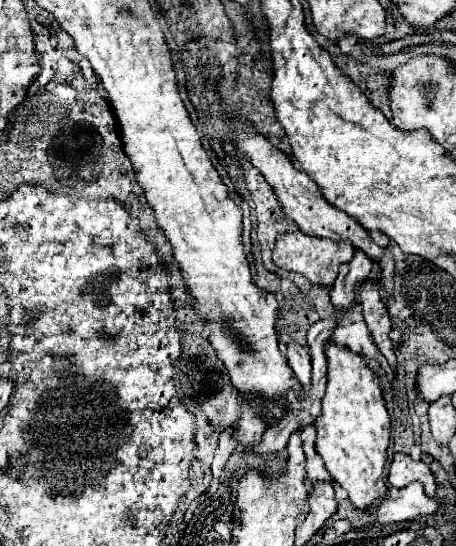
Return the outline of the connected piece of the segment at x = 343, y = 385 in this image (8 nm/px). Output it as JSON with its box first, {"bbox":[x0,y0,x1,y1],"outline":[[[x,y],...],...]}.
{"bbox":[315,343,389,511],"outline":[[[333,343],[327,345],[325,353],[329,361],[329,373],[327,391],[321,399],[323,413],[315,421],[317,453],[323,457],[333,481],[349,493],[351,503],[359,511],[367,511],[371,505],[381,503],[389,493],[389,487],[383,479],[389,447],[389,413],[381,397],[379,379],[367,367],[361,355],[355,355],[349,349],[337,347]]]}

